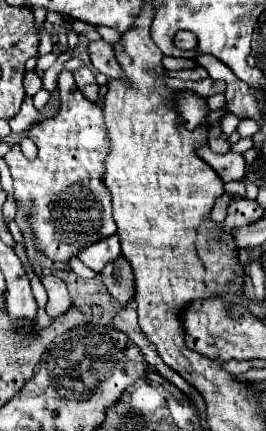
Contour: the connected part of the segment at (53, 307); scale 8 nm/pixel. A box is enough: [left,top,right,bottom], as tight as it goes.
[42,275,72,317]

